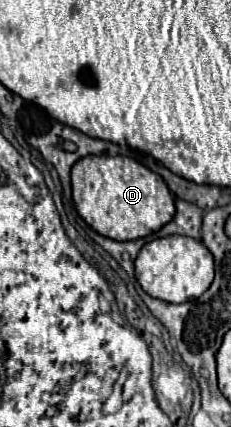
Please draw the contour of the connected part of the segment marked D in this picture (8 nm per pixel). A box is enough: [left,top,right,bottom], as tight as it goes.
[72,155,176,241]

